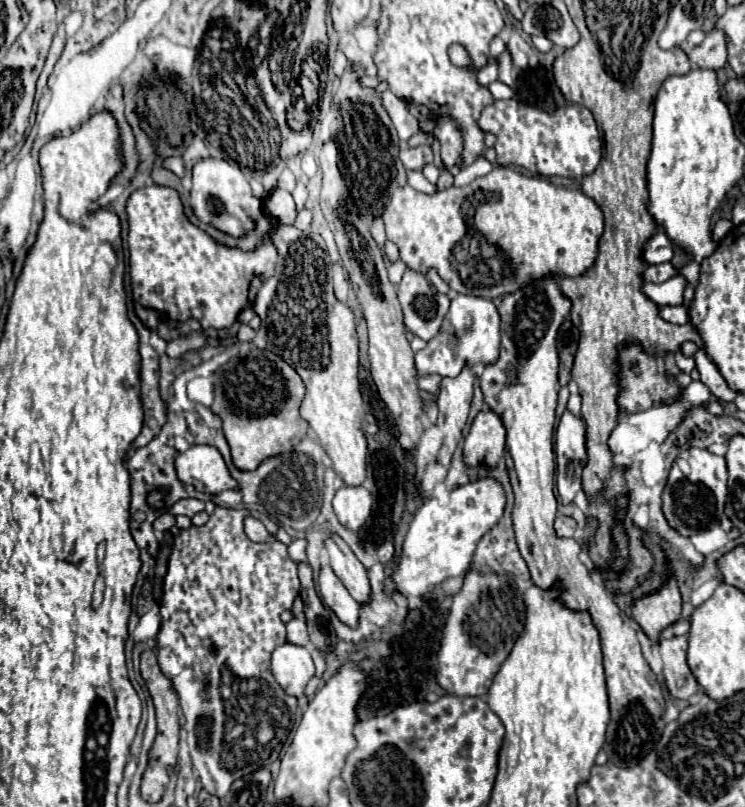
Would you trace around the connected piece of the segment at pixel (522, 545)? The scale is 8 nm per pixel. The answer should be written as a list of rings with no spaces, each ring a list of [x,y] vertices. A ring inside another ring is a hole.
[[[542,277],[534,279],[522,289],[508,293],[502,297],[502,303],[498,307],[500,317],[502,317],[502,345],[500,345],[500,355],[494,363],[484,367],[484,373],[480,377],[484,401],[490,409],[496,409],[500,413],[504,427],[506,427],[506,451],[512,459],[512,469],[518,479],[518,491],[516,491],[516,505],[514,505],[514,531],[516,531],[516,543],[520,549],[522,559],[526,561],[532,581],[540,585],[542,589],[548,589],[552,585],[560,585],[562,591],[562,601],[570,609],[586,609],[592,615],[592,621],[596,629],[600,631],[602,639],[602,651],[604,651],[604,669],[606,669],[606,685],[608,685],[608,697],[610,697],[610,725],[606,733],[606,745],[604,751],[608,759],[618,765],[618,767],[630,767],[636,765],[642,757],[646,757],[654,745],[660,741],[660,735],[664,731],[664,697],[660,683],[656,681],[650,665],[642,657],[642,649],[636,637],[636,631],[632,627],[630,617],[618,609],[618,605],[608,597],[606,589],[590,579],[588,569],[584,563],[578,559],[580,545],[574,539],[560,539],[556,533],[552,533],[552,521],[556,517],[556,497],[554,497],[554,469],[556,469],[556,459],[554,459],[554,427],[556,419],[556,406],[558,400],[558,351],[556,351],[556,335],[558,327],[562,325],[564,317],[570,313],[570,299],[560,291],[558,283],[554,277]]]

